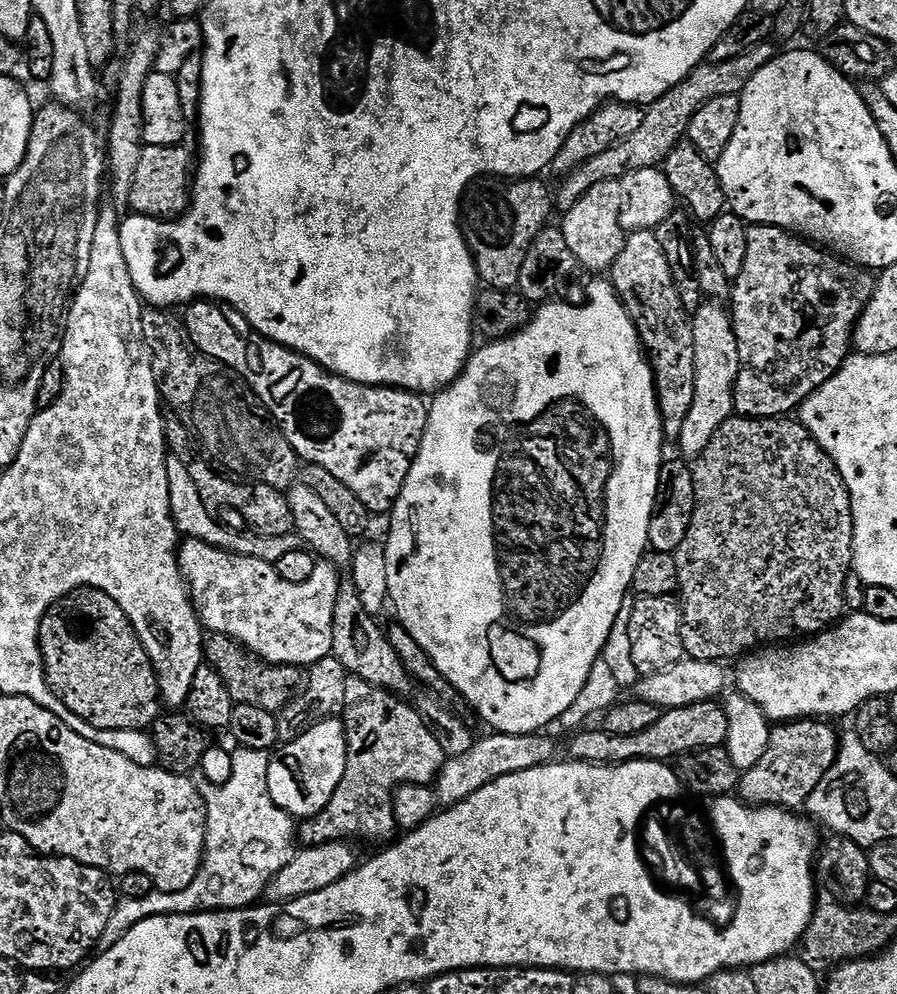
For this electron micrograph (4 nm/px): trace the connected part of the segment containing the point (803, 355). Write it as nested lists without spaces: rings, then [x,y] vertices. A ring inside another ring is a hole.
[[[769,224],[751,225],[746,262],[742,266],[742,274],[738,274],[731,285],[730,315],[740,351],[740,373],[734,394],[735,415],[762,420],[795,413],[804,399],[821,388],[848,359],[856,322],[864,313],[864,307],[872,301],[876,281],[877,277],[869,269],[859,267],[783,228]]]

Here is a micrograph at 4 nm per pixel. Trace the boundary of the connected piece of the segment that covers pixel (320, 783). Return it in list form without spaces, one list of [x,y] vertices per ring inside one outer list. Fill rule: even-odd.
[[[333,718],[318,722],[294,742],[283,745],[279,752],[280,756],[273,755],[270,759],[270,770],[268,771],[270,798],[274,798],[276,805],[286,810],[294,818],[316,816],[326,806],[326,802],[330,802],[334,790],[338,790],[338,782],[342,782],[342,774],[346,774],[348,735],[344,732],[343,719]]]

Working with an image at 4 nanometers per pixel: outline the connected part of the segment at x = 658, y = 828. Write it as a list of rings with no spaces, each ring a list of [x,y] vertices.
[[[677,770],[672,775],[672,796],[652,800],[652,804],[636,816],[636,824],[632,824],[632,848],[636,848],[636,860],[640,860],[644,876],[648,876],[648,884],[652,884],[660,896],[668,896],[668,900],[680,900],[680,904],[688,908],[688,916],[704,920],[704,924],[708,924],[708,928],[716,928],[716,932],[723,930],[732,913],[740,908],[740,884],[736,884],[736,872],[732,872],[732,860],[728,860],[728,844],[724,844],[720,824],[716,824],[716,804],[720,804],[720,800],[737,799],[732,792],[701,795],[694,782]]]

